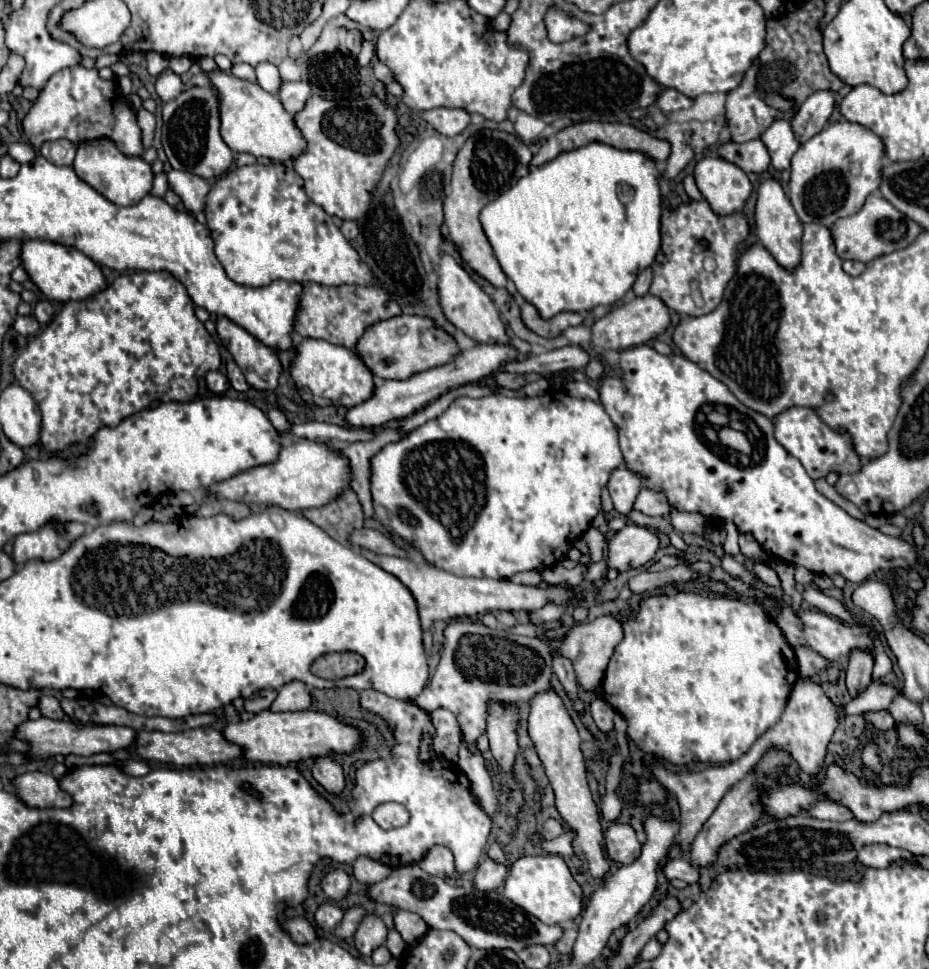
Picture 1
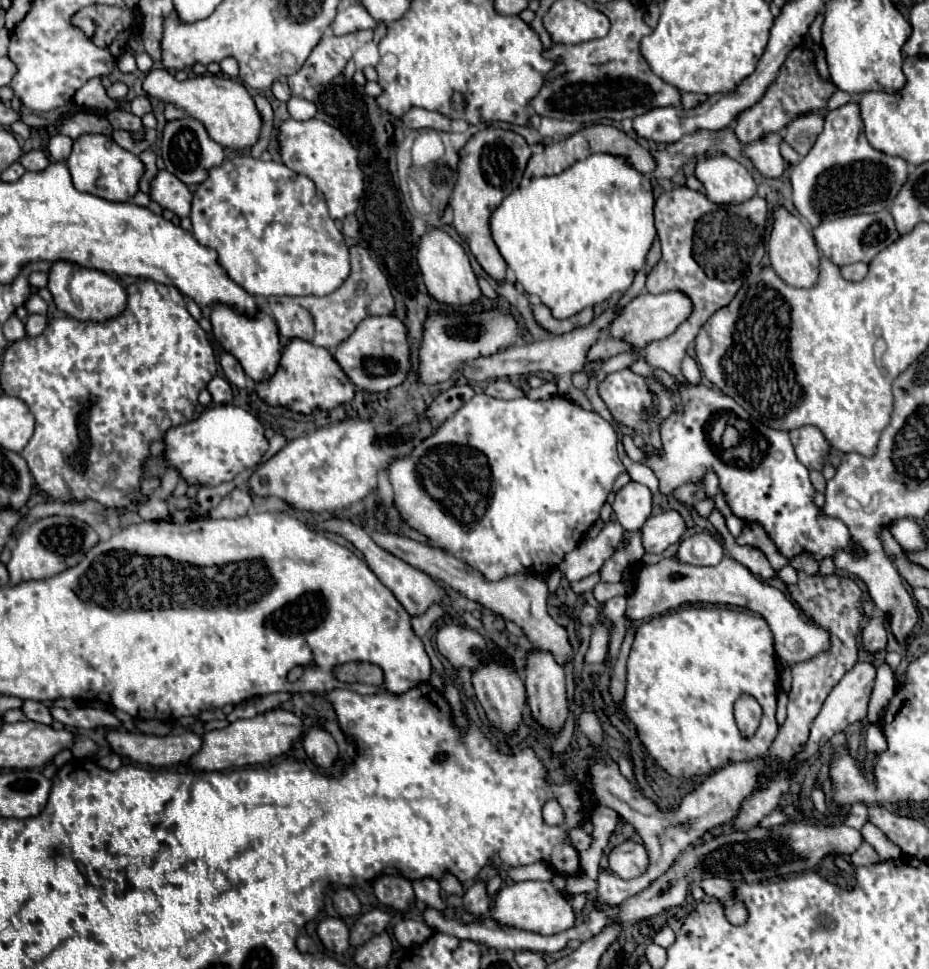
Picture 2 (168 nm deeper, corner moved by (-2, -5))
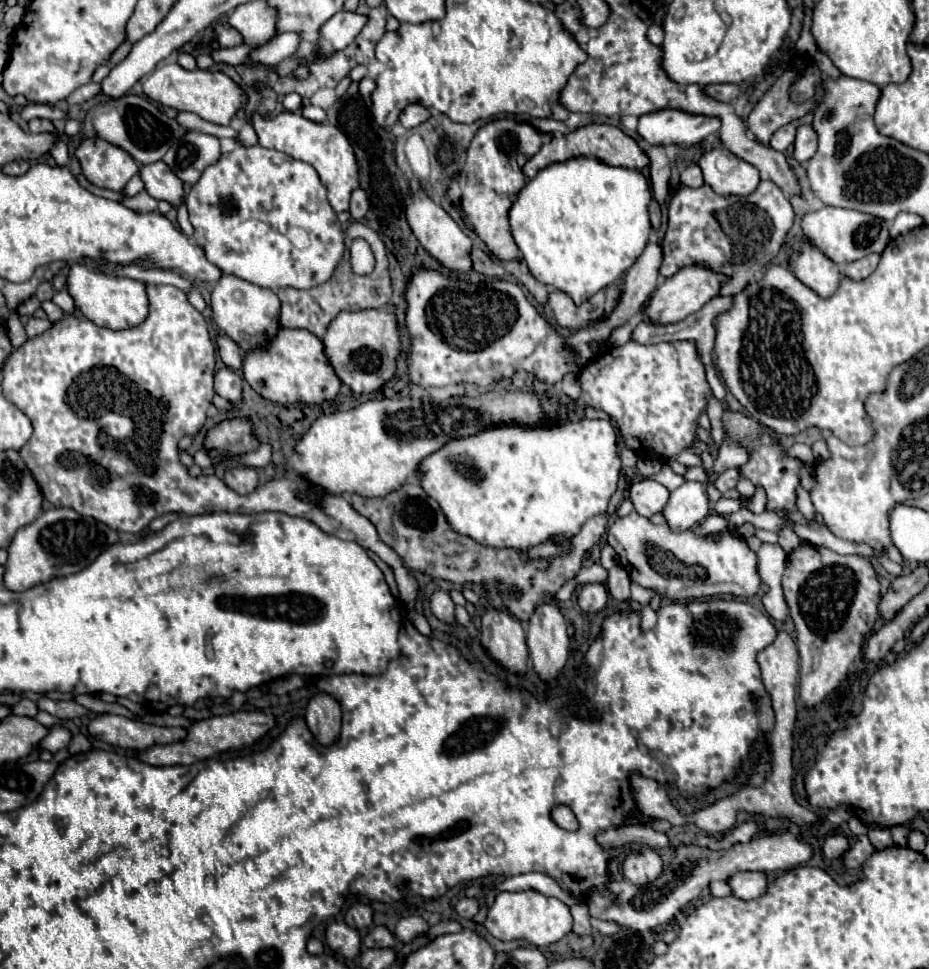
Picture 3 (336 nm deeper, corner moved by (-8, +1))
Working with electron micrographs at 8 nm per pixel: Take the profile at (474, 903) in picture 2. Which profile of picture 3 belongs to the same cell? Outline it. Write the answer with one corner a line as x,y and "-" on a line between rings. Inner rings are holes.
468,897
460,899
460,901
456,903
456,913
458,913
460,917
472,919
472,917
478,913
478,899
468,899

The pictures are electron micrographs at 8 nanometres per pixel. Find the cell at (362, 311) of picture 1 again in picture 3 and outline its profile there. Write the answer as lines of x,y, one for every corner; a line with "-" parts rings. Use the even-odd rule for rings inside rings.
354,221
348,229
346,229
346,251
344,257
336,269
336,273
332,275
332,279
324,285
306,289
306,291
298,291
292,287
284,287
278,291
278,299
282,301
282,315
280,315
280,323
286,329
308,329
310,333
314,333
318,339
324,337
324,331
328,329
328,323
332,323
332,319
340,313
340,311
362,311
362,309
378,309
390,303
392,299
392,285
390,285
390,273
388,273
388,257
386,257
386,249
384,243
380,241
378,233
372,231
370,227
-
354,239
366,239
368,245
372,247
372,253
376,257
376,267
370,275
356,275
350,267
350,245

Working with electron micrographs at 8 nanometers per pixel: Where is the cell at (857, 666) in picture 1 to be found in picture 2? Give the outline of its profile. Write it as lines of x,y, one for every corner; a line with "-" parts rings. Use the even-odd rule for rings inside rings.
888,615
872,617
862,629
862,645
870,653
878,653
886,647
888,641

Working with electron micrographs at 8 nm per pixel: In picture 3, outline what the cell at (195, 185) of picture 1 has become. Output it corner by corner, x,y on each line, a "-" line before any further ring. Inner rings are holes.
164,161
142,165
140,175
146,185
148,195
152,195
154,199
168,201
174,207
184,203
184,199
186,199
184,183
172,171
168,171
168,165

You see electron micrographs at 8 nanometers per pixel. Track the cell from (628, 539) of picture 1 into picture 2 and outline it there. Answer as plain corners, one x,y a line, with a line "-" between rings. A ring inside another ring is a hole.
662,511
658,515
652,515
646,525
642,527
642,543
648,553
662,553
672,543
680,541
680,537
686,531
684,517
676,511

